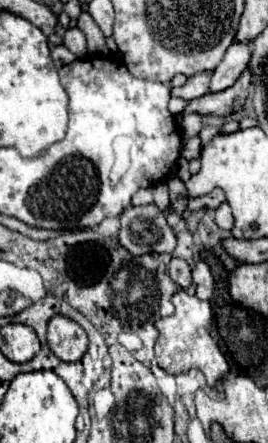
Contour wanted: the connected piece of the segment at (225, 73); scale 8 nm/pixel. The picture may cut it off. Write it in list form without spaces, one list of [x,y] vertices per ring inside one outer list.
[[[232,44],[226,50],[224,60],[214,70],[210,92],[222,92],[222,90],[230,88],[240,78],[244,68],[248,66],[248,56],[252,56],[248,44]]]

